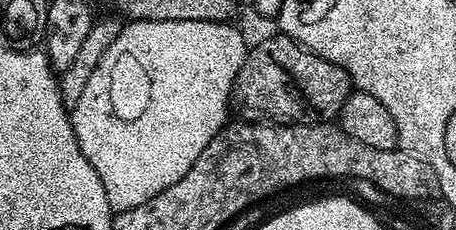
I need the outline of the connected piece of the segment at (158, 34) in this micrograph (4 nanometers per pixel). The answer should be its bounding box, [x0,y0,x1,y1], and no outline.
[70,19,248,212]

